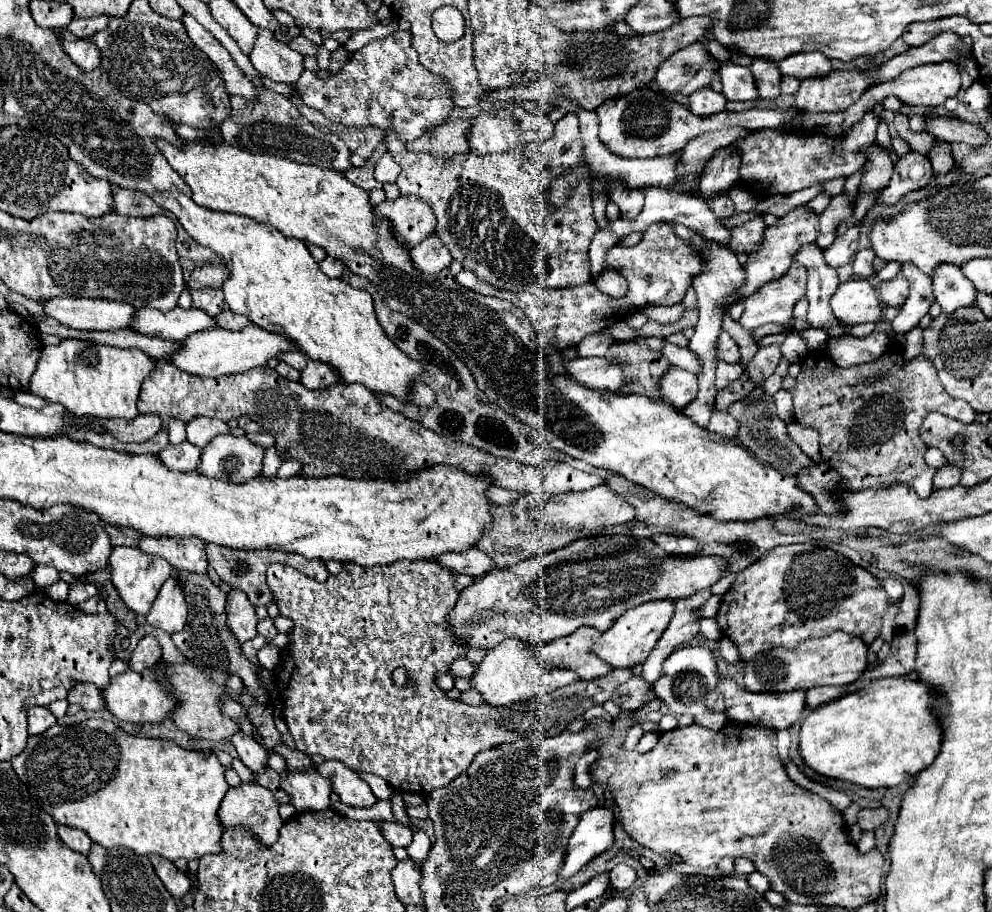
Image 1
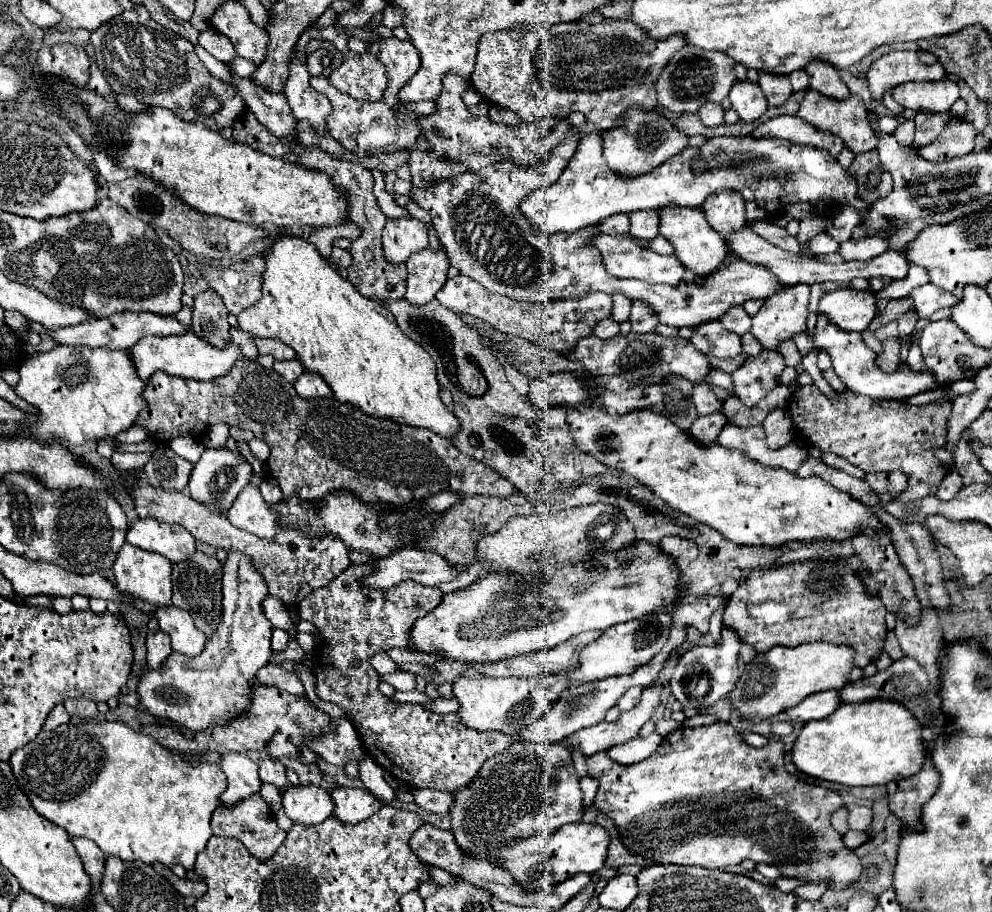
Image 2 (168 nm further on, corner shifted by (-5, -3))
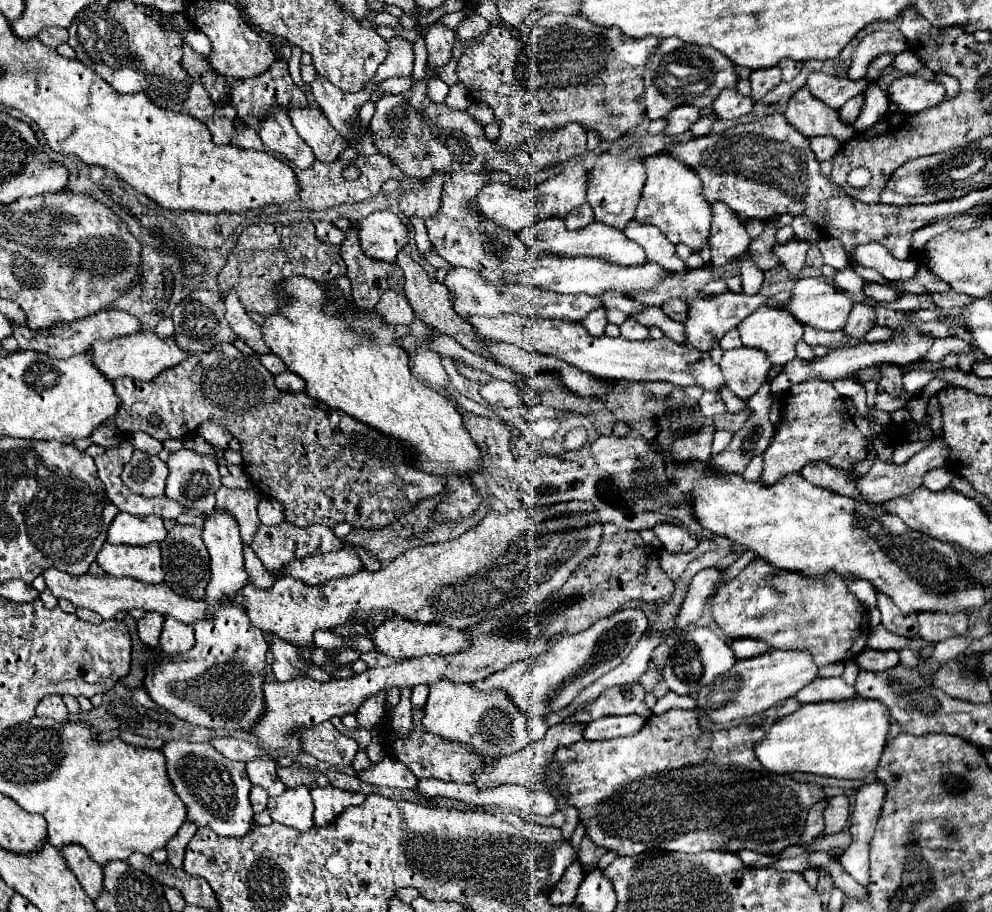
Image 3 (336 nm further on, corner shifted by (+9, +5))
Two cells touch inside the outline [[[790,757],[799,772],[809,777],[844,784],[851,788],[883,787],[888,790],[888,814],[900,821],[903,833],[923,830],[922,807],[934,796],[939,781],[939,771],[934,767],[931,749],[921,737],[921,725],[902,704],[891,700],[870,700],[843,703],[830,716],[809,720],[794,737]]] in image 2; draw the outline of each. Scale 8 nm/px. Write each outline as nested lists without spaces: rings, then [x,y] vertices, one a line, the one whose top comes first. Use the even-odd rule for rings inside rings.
[[[870,700],[859,703],[843,703],[830,716],[821,720],[809,720],[794,737],[790,757],[799,772],[809,777],[844,784],[851,788],[883,787],[893,780],[914,776],[925,759],[925,749],[929,745],[921,737],[921,725],[902,704],[891,700]]]
[[[930,747],[925,749],[922,770],[914,776],[893,780],[883,786],[888,790],[888,814],[900,821],[903,833],[923,830],[922,807],[934,796],[939,781],[939,771],[934,767]]]

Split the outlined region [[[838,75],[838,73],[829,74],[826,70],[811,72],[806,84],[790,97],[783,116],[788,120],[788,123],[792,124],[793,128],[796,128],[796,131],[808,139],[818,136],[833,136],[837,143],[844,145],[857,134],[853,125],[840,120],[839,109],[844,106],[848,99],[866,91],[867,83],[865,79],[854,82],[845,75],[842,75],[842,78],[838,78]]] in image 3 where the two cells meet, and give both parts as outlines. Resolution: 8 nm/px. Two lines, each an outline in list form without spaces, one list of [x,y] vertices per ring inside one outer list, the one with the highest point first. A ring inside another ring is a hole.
[[[826,70],[811,72],[805,86],[816,99],[822,100],[829,107],[840,109],[848,99],[861,94],[868,87],[865,79],[854,82],[845,75],[842,78],[838,78],[838,75],[829,74]]]
[[[805,85],[790,97],[783,116],[808,139],[833,136],[837,143],[844,145],[857,134],[853,125],[840,120],[839,109],[816,99]]]

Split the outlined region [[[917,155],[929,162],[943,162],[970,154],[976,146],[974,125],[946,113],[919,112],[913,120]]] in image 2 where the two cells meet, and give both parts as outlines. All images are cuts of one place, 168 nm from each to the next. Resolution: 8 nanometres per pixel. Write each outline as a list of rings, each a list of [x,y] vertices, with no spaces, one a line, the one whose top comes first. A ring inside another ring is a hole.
[[[919,112],[915,117],[915,138],[913,147],[915,149],[927,146],[933,140],[936,140],[942,130],[946,128],[948,122],[952,120],[952,113],[925,113]]]
[[[953,116],[936,140],[917,149],[917,155],[929,162],[943,162],[967,156],[976,146],[976,135],[972,123]]]

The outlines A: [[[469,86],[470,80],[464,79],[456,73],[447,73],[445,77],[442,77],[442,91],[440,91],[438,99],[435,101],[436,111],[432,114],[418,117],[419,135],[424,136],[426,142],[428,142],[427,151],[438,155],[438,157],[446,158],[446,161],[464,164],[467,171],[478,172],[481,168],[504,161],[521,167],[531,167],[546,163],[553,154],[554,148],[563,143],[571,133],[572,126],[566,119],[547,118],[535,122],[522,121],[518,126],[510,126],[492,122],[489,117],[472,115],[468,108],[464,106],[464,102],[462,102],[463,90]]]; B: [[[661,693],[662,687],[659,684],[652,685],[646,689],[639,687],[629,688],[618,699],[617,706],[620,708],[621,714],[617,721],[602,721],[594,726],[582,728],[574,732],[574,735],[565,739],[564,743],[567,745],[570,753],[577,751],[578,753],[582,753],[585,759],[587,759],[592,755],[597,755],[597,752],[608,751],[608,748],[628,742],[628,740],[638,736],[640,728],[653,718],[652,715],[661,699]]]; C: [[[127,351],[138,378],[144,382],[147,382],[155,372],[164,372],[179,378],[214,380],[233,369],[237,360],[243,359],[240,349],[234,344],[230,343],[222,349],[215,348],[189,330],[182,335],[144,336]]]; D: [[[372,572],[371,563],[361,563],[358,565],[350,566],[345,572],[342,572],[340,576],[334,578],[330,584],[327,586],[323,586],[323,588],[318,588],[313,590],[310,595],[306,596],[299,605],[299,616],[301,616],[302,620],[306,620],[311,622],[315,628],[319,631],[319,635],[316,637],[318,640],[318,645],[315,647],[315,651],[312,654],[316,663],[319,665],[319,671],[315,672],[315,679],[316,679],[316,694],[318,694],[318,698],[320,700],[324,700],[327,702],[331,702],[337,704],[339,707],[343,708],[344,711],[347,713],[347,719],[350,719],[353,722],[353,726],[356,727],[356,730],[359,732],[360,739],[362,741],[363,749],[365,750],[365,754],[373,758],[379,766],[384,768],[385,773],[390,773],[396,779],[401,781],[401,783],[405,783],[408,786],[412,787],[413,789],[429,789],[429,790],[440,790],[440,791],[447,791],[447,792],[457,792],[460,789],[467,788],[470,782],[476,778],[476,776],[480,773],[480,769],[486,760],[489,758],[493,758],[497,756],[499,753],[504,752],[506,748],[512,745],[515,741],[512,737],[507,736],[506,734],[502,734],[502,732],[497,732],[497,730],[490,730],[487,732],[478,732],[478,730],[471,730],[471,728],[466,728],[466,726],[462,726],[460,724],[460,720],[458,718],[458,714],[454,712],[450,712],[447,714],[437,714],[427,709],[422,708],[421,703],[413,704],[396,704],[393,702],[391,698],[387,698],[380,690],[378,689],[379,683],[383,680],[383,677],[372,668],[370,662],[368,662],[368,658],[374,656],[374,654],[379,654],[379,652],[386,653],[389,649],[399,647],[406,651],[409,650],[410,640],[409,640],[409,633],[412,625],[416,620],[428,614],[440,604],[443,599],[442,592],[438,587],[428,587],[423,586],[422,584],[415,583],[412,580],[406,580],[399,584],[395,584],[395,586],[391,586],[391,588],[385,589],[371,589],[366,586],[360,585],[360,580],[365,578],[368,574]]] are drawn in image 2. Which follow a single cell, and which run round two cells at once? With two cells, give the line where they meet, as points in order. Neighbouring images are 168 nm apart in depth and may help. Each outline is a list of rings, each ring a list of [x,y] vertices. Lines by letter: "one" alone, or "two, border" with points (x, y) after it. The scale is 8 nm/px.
A: one
B: two, border (643, 689), (638, 702), (631, 709), (621, 712)
C: one
D: one

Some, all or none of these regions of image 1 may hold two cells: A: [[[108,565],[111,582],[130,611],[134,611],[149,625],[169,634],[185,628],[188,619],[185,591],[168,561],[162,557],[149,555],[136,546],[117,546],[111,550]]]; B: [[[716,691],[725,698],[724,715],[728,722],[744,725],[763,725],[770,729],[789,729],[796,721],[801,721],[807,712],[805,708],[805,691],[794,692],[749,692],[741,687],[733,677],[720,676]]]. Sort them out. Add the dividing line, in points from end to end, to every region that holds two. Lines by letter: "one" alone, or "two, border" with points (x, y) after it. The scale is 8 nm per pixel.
A: two, border (174, 573), (160, 586), (152, 605), (143, 617)
B: one

